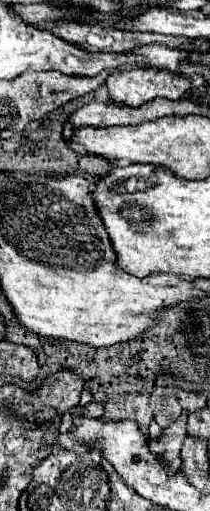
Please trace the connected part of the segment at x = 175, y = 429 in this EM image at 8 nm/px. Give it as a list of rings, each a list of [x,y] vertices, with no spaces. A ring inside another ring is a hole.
[[[182,413],[178,421],[174,421],[170,427],[166,427],[160,435],[160,439],[150,441],[150,453],[154,457],[162,457],[162,463],[174,475],[180,469],[180,449],[186,439],[186,415]]]

